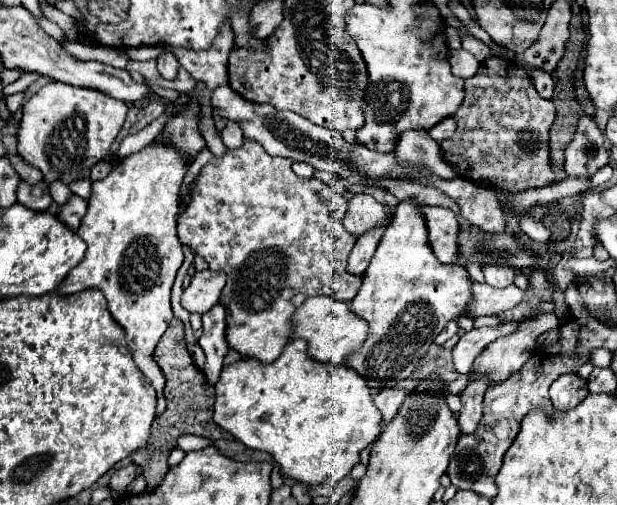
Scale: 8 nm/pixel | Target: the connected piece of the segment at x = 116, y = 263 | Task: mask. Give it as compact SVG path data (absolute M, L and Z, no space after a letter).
M155 140L145 148L141 148L139 152L123 158L107 178L93 182L91 196L89 196L89 210L85 214L85 232L83 232L87 254L59 286L59 292L65 296L85 288L99 288L105 294L109 302L109 312L125 328L133 358L139 370L151 380L153 388L157 390L159 402L165 402L163 398L165 376L161 368L157 368L151 354L173 318L171 286L175 282L177 270L183 264L183 244L177 236L177 200L189 166L191 160L181 150L173 150L171 144Z

